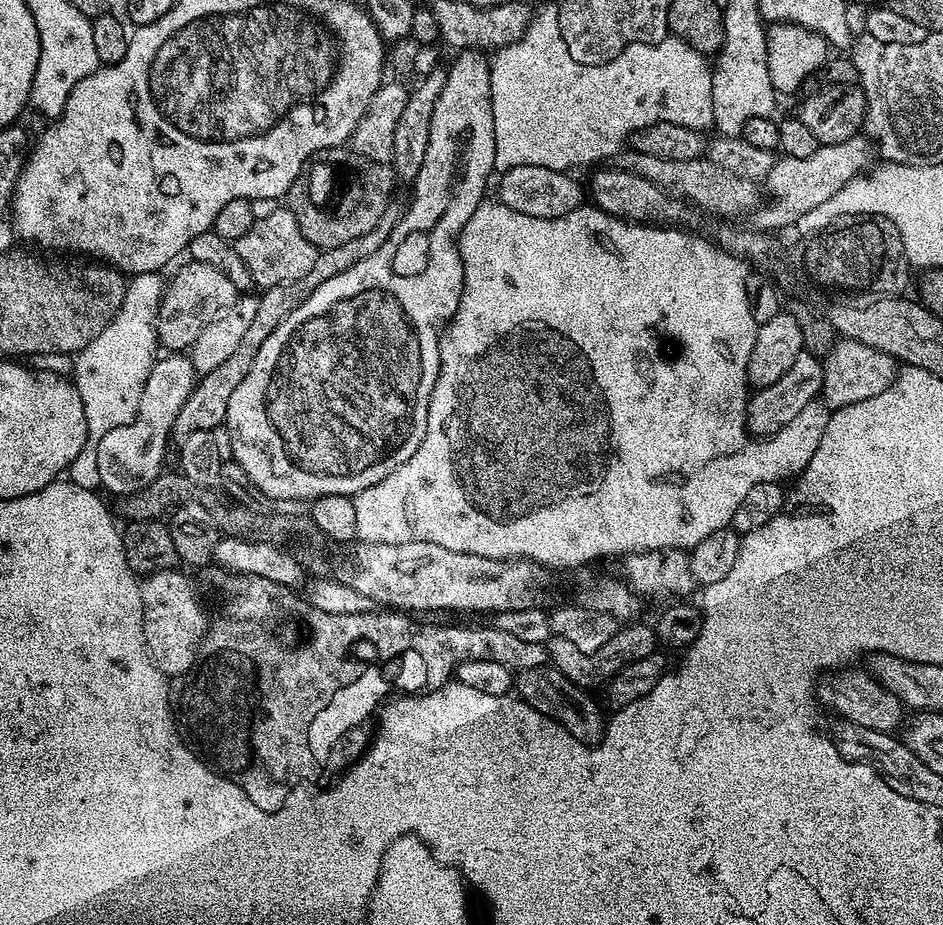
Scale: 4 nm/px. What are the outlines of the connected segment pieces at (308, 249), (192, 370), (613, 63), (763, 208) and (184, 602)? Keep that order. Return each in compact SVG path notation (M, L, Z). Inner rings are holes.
M276 206L273 212L257 215L254 226L242 234L234 245L246 269L252 275L252 283L257 289L263 290L270 286L278 286L282 282L294 282L294 278L302 278L310 266L314 266L314 258L318 249L302 234L302 226L298 226L298 218L294 218L287 206Z
M164 354L157 359L150 370L150 378L146 378L136 417L126 426L118 426L102 434L102 438L95 444L98 454L96 475L102 488L104 484L105 493L113 492L117 498L129 496L150 486L150 482L154 482L154 478L165 471L164 455L168 452L174 418L178 418L178 410L186 406L186 400L190 398L197 379L196 367L187 355Z
M555 3L544 4L541 8L537 7L534 12L534 18L530 22L530 26L526 26L526 34L522 34L522 38L518 42L514 42L508 48L501 48L491 57L490 60L490 98L492 99L492 113L494 114L494 138L497 145L504 146L504 144L512 144L512 148L516 152L533 152L533 157L536 158L548 158L544 156L553 156L556 160L581 160L582 163L588 164L591 160L604 160L600 162L608 162L611 158L619 157L620 153L625 151L626 141L631 137L633 132L642 130L646 126L654 126L655 124L661 124L662 122L670 122L671 124L677 124L678 126L690 126L691 128L698 128L701 130L708 130L713 127L712 123L708 121L708 100L700 100L700 96L696 96L696 72L680 72L680 39L676 36L669 35L667 40L662 41L660 44L631 44L626 46L626 50L622 50L622 54L618 54L616 60L611 60L608 64L599 64L598 66L586 66L585 64L579 64L574 62L574 58L570 58L570 50L566 50L566 42L562 42L562 30L558 26L558 14L560 13L559 7Z
M861 134L846 142L822 144L810 158L790 158L784 156L777 159L770 170L766 181L766 192L772 197L765 199L754 213L755 227L768 234L771 228L788 228L791 224L799 225L802 214L810 214L814 206L827 202L833 194L838 194L850 178L862 176L873 167L874 145L867 136Z
M171 568L155 572L140 580L140 597L142 598L142 610L144 611L144 633L146 634L146 646L152 655L152 660L169 678L185 676L196 665L196 658L200 654L200 643L204 641L204 634L208 631L210 612L204 609L200 601L200 592L196 584L187 576L187 571Z

